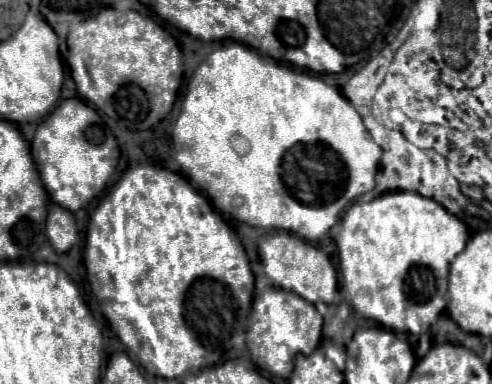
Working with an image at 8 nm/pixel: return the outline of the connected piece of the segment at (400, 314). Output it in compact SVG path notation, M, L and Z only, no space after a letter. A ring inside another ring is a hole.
M384 193L372 201L354 203L342 219L342 231L338 237L342 289L362 317L378 321L394 331L420 335L436 323L438 315L448 305L448 267L452 259L466 247L466 241L468 233L462 223L440 203L418 193Z

